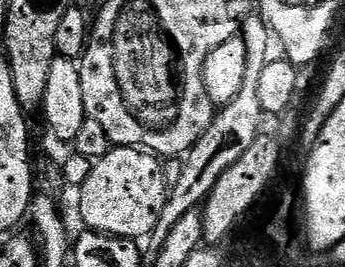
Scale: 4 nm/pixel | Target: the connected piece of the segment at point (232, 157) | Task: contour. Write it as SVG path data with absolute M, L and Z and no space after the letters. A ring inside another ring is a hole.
M255 16L246 18L243 22L241 19L240 37L248 48L248 69L244 72L244 85L240 92L236 92L235 99L215 113L212 124L204 132L204 136L200 136L198 143L185 155L182 162L184 176L177 181L175 187L169 188L164 212L160 212L160 220L152 235L152 246L155 251L164 248L164 240L168 240L172 228L184 216L188 216L188 212L198 210L205 203L216 188L220 176L224 176L224 172L228 172L228 168L232 168L232 164L236 164L236 160L240 160L240 156L244 156L244 152L248 152L248 148L252 148L252 144L260 137L261 130L258 129L264 121L260 108L260 76L264 73L268 61L266 53L270 50L270 42L272 43L272 31L264 18Z

